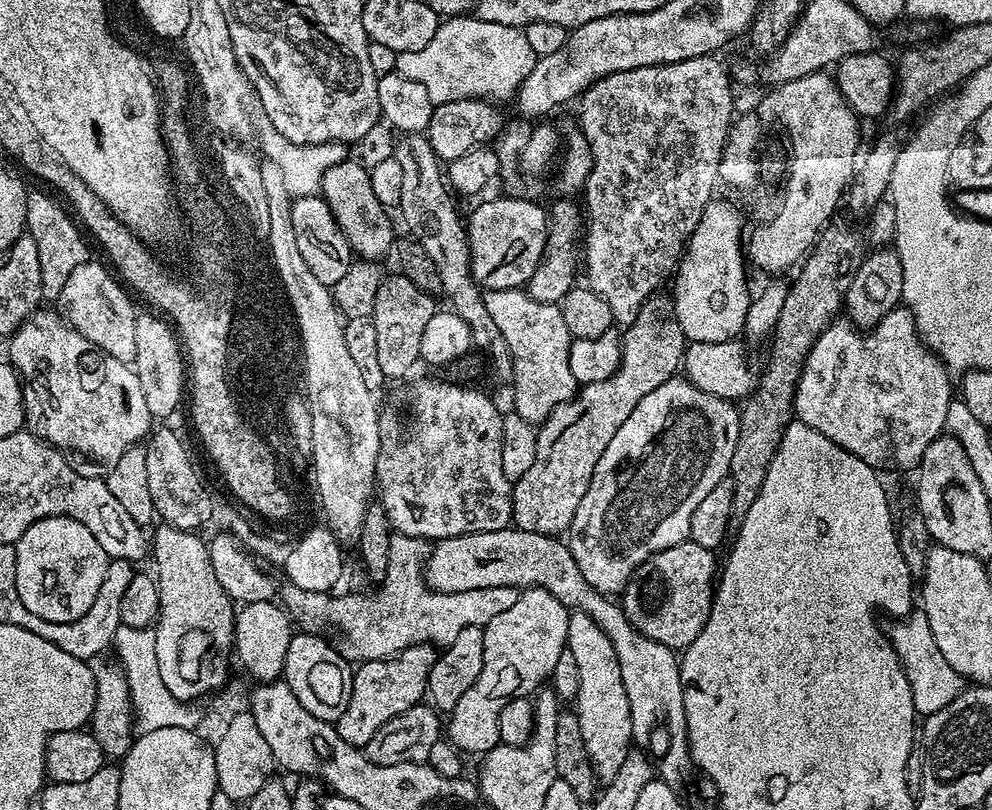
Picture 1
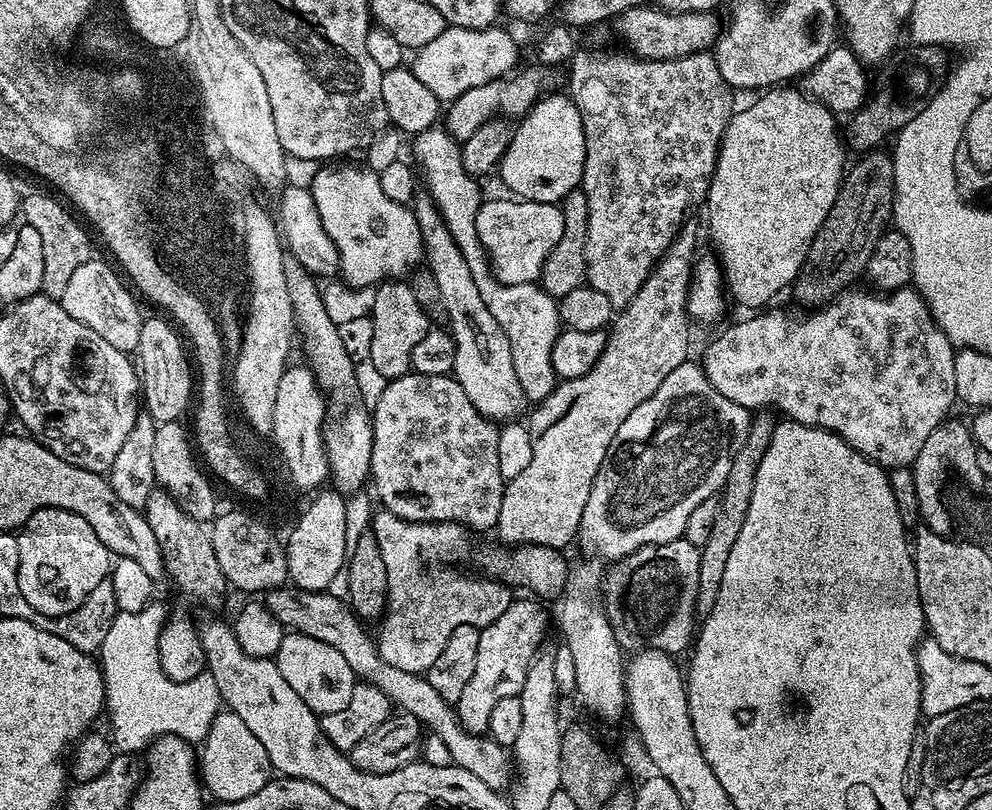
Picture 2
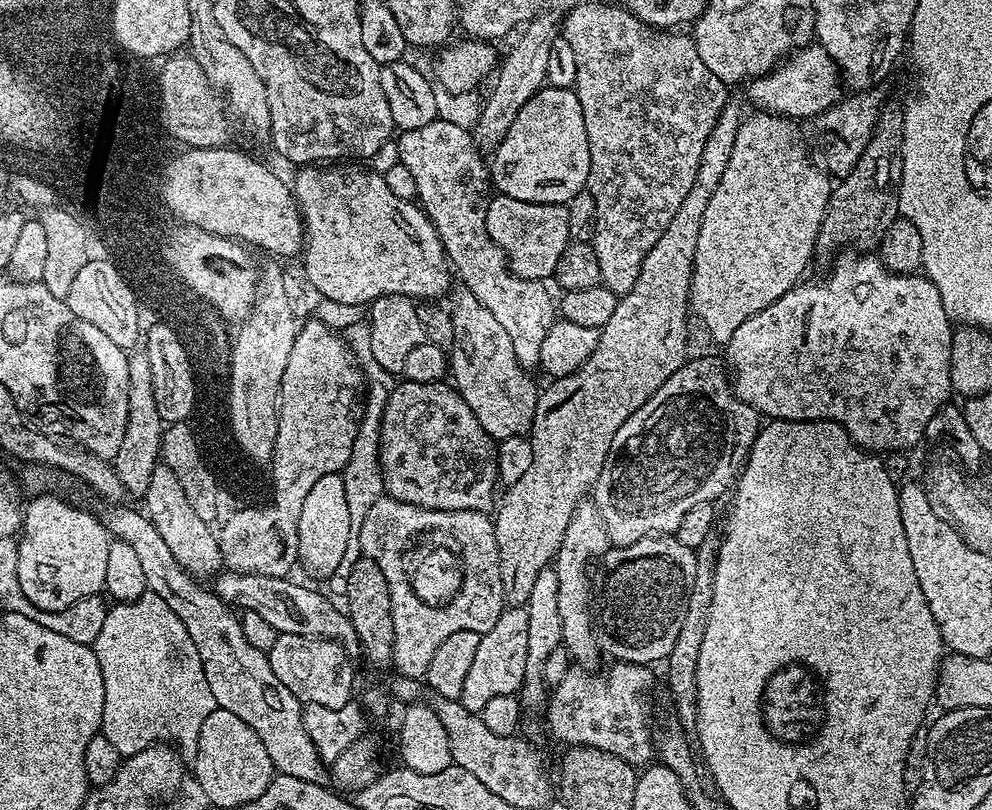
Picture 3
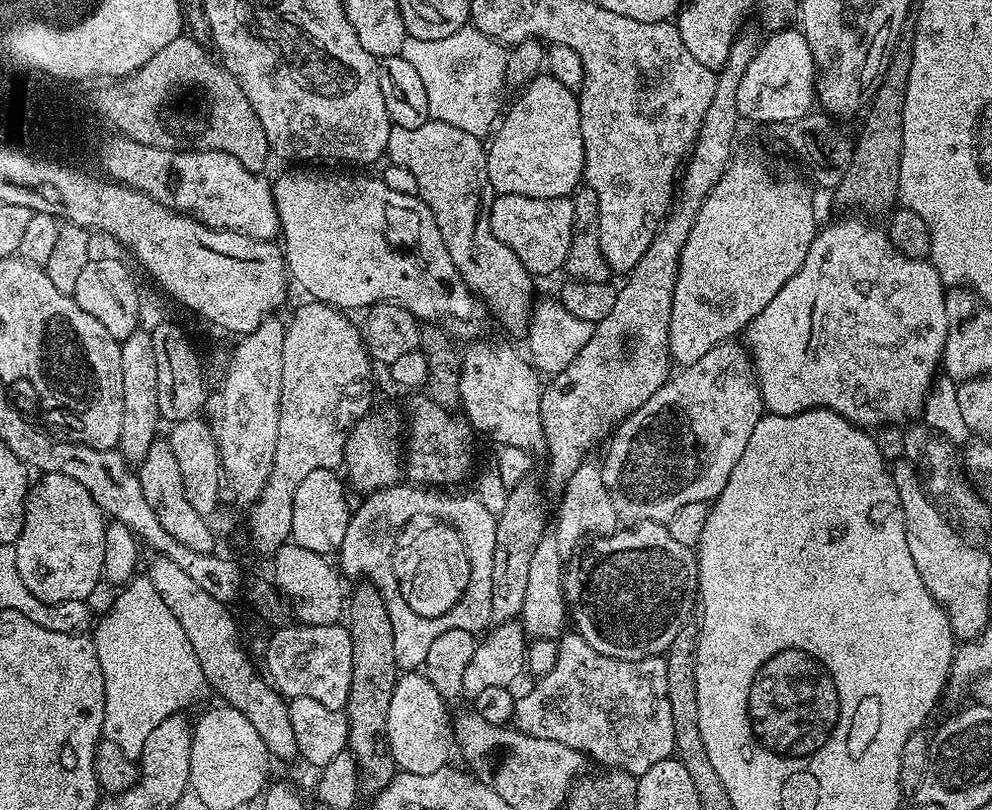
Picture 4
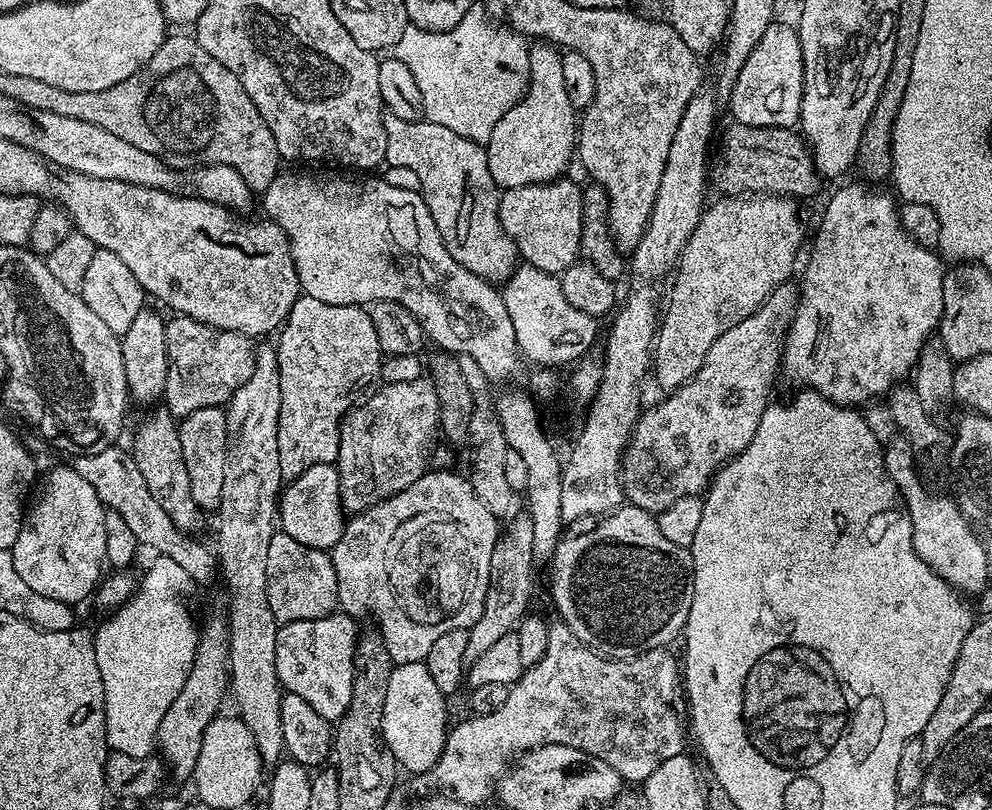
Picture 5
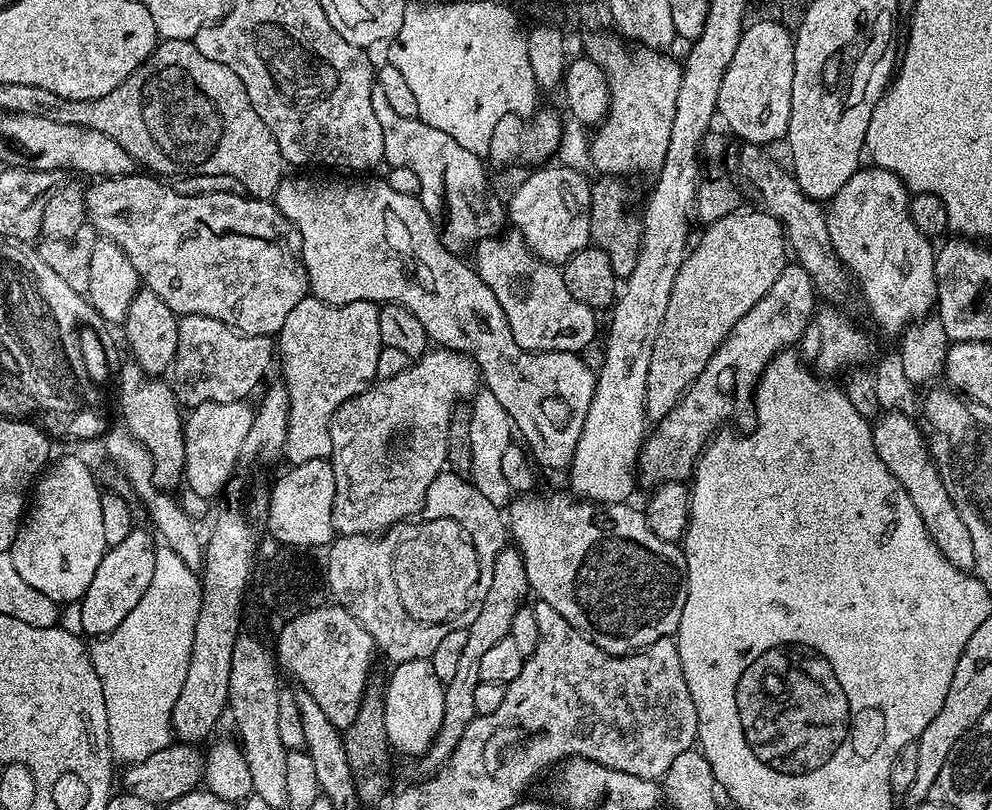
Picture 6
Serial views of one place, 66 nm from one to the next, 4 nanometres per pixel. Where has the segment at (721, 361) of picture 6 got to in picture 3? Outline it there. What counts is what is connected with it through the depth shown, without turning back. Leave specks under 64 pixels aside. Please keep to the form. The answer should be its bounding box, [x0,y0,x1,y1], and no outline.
[594,356,762,545]

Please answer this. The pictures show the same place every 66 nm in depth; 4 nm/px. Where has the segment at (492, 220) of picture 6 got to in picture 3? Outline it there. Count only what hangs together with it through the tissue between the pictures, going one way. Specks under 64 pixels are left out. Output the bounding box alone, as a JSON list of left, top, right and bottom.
[395,118,554,369]

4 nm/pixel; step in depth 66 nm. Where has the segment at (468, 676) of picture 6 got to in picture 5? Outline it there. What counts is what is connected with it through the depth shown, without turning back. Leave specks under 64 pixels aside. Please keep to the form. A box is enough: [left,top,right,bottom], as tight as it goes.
[466,514,536,666]

